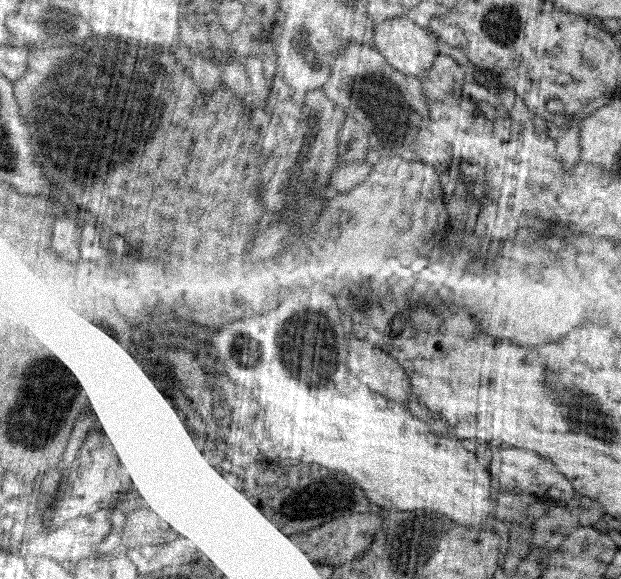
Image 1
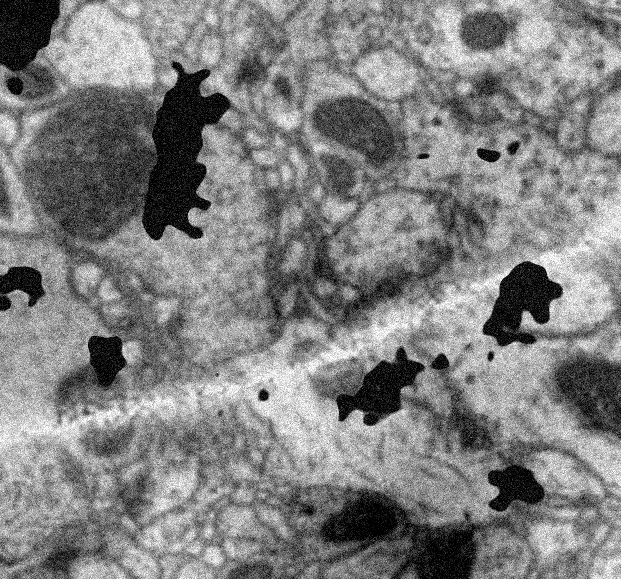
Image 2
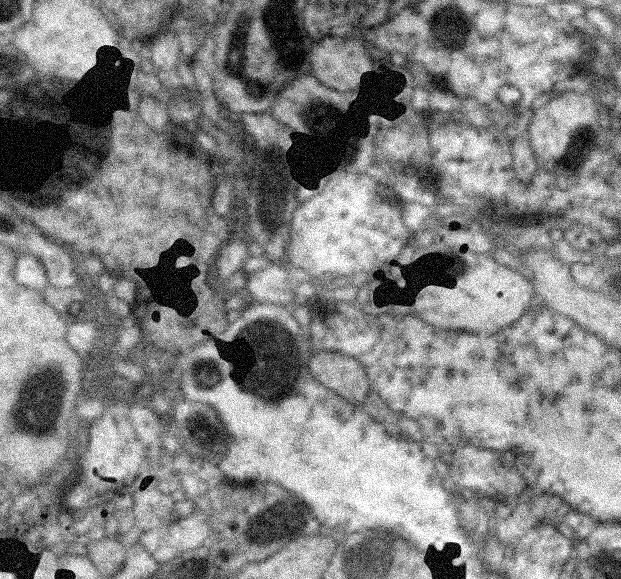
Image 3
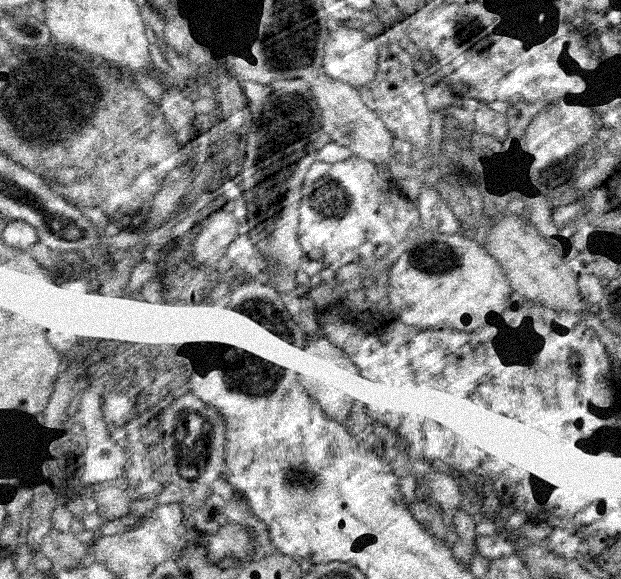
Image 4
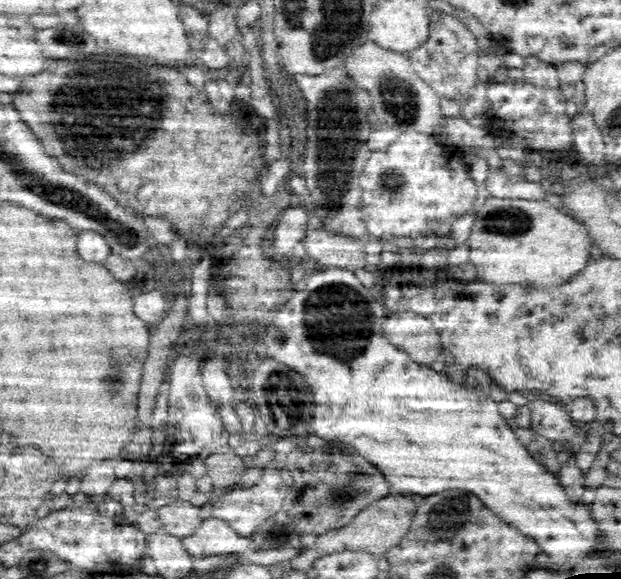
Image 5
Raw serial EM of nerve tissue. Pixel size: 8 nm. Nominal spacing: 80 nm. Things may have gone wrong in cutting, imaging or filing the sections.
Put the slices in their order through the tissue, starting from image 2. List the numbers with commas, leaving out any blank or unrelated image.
2, 1, 3, 5, 4

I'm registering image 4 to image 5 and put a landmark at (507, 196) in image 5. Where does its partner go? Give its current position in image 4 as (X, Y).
(442, 230)

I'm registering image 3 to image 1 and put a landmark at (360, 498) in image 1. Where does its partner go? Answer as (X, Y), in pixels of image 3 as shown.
(316, 517)

